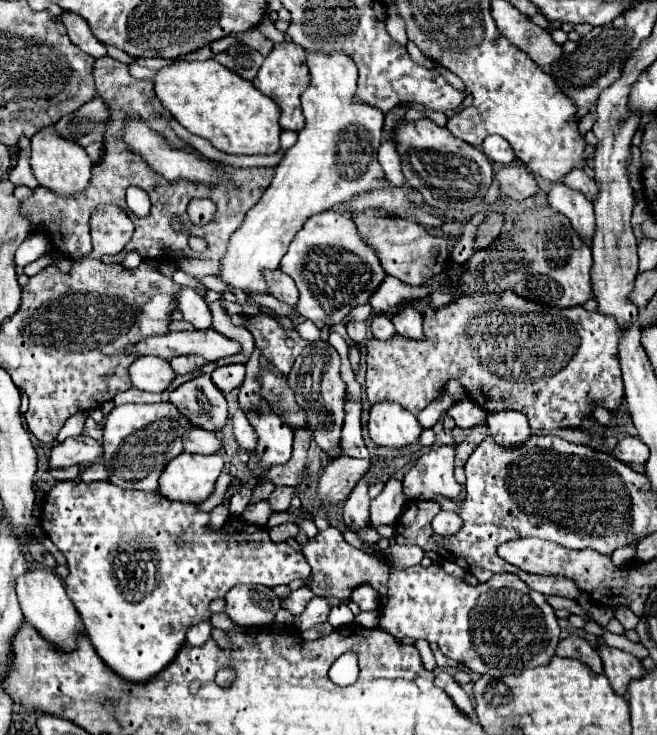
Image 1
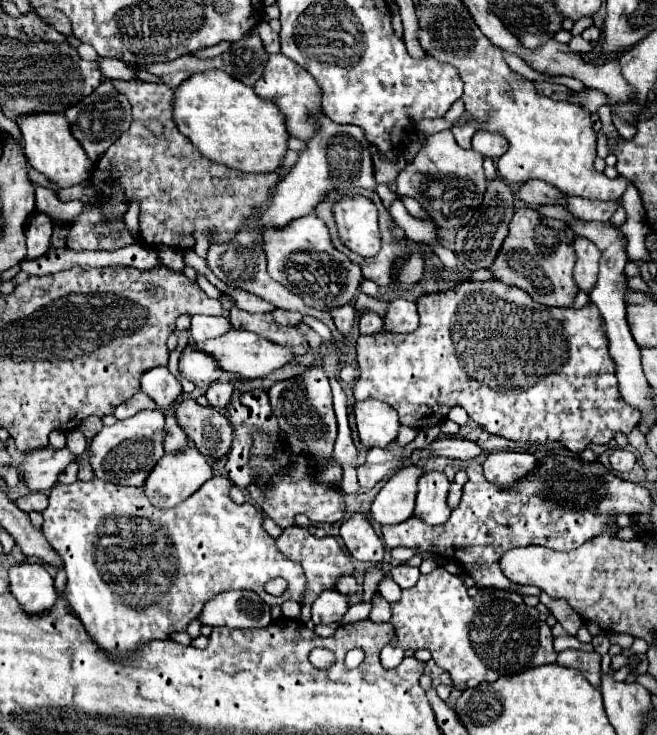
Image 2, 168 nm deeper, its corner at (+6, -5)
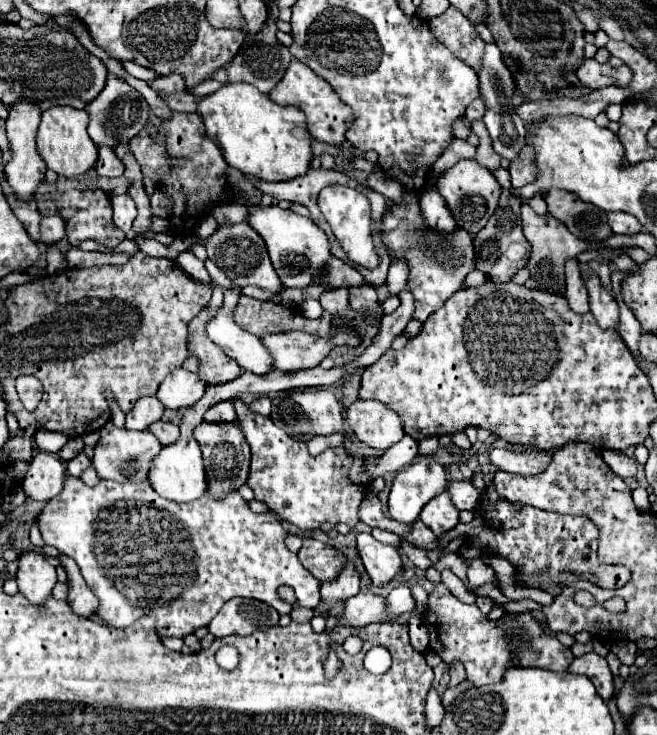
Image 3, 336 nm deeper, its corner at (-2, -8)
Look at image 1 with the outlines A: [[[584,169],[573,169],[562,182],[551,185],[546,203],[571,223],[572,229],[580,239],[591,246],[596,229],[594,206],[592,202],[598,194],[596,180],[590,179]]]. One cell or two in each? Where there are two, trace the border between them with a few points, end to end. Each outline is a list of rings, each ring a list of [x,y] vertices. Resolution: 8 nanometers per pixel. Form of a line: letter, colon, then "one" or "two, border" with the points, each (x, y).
A: two, border (562, 183), (569, 188), (579, 191), (592, 201)

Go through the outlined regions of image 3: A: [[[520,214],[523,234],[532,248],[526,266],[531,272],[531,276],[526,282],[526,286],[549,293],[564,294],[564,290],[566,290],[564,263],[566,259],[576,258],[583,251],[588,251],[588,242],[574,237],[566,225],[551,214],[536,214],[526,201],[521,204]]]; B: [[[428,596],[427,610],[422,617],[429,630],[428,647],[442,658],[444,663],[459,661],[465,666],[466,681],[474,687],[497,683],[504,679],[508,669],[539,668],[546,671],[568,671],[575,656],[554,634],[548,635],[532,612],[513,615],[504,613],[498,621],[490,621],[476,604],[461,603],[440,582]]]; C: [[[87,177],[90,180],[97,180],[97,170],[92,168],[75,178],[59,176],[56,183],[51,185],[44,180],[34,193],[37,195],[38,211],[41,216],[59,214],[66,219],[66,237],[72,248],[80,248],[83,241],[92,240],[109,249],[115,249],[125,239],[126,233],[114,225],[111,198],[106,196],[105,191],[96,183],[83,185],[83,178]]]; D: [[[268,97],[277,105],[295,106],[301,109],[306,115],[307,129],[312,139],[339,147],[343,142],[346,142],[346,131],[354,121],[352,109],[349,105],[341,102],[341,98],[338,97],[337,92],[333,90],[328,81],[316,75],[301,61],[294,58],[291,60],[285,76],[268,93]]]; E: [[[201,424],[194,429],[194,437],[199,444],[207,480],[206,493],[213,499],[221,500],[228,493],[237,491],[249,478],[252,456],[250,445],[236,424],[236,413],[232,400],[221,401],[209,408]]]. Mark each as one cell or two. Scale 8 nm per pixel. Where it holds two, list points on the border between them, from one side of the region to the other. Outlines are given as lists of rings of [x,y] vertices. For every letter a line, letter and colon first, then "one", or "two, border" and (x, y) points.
A: one
B: one
C: one
D: one
E: two, border (204, 421), (220, 422), (235, 422)

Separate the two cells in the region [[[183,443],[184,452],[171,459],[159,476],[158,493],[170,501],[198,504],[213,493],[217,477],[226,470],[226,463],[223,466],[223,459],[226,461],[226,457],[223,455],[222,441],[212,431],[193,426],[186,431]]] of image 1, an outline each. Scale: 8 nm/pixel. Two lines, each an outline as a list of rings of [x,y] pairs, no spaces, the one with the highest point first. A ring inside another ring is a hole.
[[[193,426],[188,429],[183,439],[183,450],[190,454],[213,455],[223,453],[222,441],[216,433]]]
[[[182,452],[171,459],[158,480],[158,493],[170,501],[204,502],[215,489],[215,481],[226,470],[223,453],[198,455]]]

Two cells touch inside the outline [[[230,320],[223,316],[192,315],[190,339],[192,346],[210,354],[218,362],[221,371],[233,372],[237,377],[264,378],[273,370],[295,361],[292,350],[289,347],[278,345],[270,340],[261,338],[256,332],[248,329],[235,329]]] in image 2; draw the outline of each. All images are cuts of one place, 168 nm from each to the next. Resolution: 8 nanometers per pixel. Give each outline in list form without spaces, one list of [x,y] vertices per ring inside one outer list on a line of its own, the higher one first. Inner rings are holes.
[[[192,315],[191,327],[188,329],[191,333],[191,341],[202,342],[210,338],[215,338],[225,334],[232,327],[228,318],[214,315]]]
[[[231,327],[229,331],[225,331],[225,334],[221,336],[202,342],[191,341],[191,344],[216,359],[221,371],[233,372],[237,377],[244,377],[245,379],[264,378],[273,370],[295,361],[292,350],[289,347],[270,342],[270,340],[261,338],[256,332],[248,329],[237,330]]]

